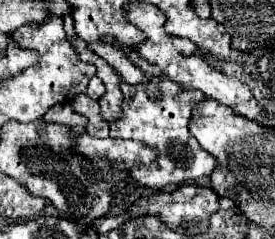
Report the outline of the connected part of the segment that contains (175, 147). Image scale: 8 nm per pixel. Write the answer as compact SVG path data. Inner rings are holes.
M124 49L124 53L126 53L126 57L130 57L132 63L136 63L144 71L144 75L148 79L146 79L146 83L140 83L140 85L130 85L120 79L120 91L124 95L122 115L120 115L120 119L110 121L110 137L136 139L150 147L158 147L158 151L160 151L160 157L154 163L132 169L132 177L142 187L152 187L152 189L162 189L164 185L170 185L170 183L180 185L180 183L188 183L188 181L198 181L202 177L210 177L210 173L216 169L216 161L210 153L206 153L198 145L198 141L188 131L188 123L192 119L192 107L206 99L204 93L200 93L198 89L184 89L184 87L176 85L168 77L164 77L160 73L160 69L156 69L154 65L148 65L148 61L144 61L134 49ZM150 77L160 77L160 81L156 85L158 87L156 95L146 93Z

